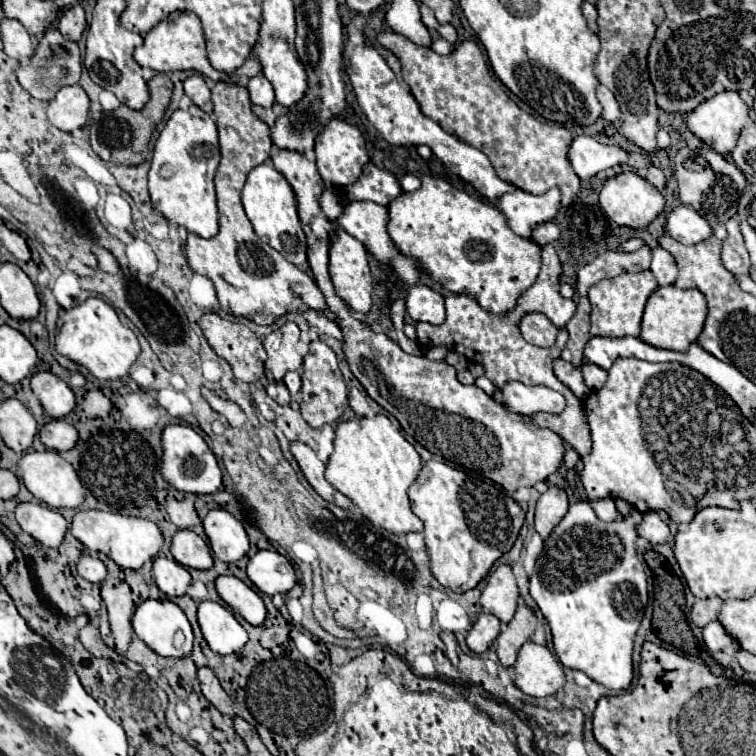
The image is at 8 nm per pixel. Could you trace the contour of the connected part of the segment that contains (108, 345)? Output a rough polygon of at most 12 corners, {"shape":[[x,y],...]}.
{"shape":[[102,298],[64,312],[56,352],[100,380],[128,374],[136,334]]}

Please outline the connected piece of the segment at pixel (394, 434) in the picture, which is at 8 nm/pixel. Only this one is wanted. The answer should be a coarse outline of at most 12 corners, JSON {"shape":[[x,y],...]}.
{"shape":[[382,414],[340,422],[326,480],[374,524],[422,532],[422,468]]}

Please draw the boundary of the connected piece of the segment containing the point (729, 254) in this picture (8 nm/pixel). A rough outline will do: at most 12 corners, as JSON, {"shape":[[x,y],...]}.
{"shape":[[726,222],[724,266],[736,276],[750,276],[750,258],[738,222]]}

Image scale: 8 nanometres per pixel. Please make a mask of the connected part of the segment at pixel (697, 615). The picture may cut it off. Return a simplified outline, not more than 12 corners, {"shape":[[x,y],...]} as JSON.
{"shape":[[722,598],[696,600],[690,618],[698,628],[718,618]]}

